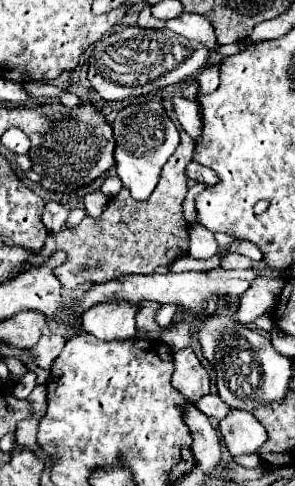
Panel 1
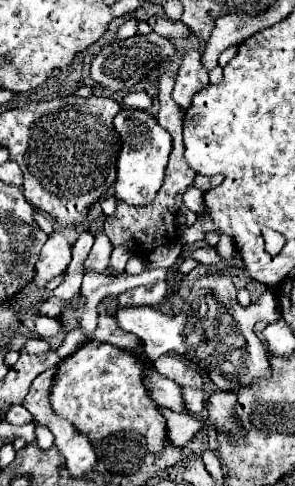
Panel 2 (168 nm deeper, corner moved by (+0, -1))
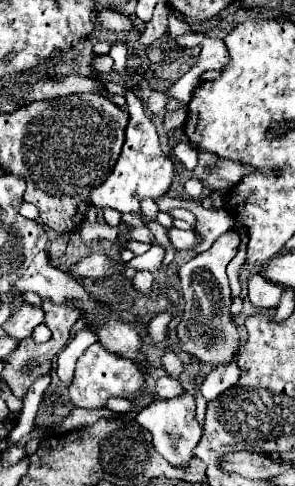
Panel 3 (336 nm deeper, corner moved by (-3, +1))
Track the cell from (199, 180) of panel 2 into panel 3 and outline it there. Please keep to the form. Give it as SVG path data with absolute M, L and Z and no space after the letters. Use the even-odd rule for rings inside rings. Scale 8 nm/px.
M199 152L199 164L193 174L209 190L227 190L235 186L243 176L253 174L253 172L255 170L251 170L251 166L243 162L219 158L217 154L211 154L211 152Z

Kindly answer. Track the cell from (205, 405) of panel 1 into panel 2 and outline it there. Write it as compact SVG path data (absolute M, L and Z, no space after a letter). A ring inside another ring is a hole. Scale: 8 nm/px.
M182 388L184 392L184 400L188 404L190 414L200 416L202 410L206 408L206 400L204 400L204 390L192 390L192 388Z

